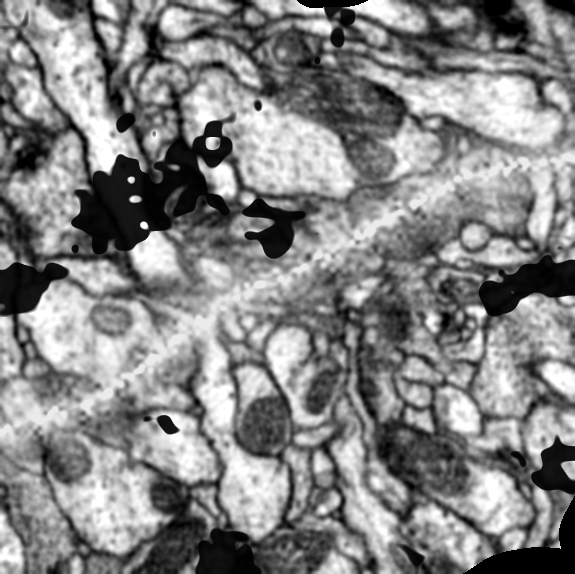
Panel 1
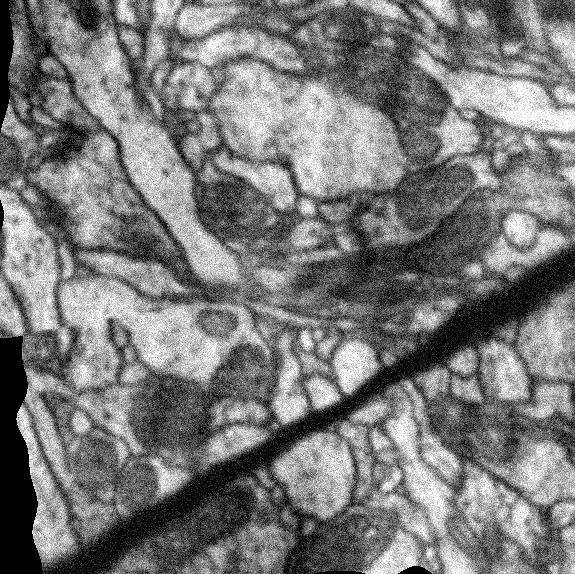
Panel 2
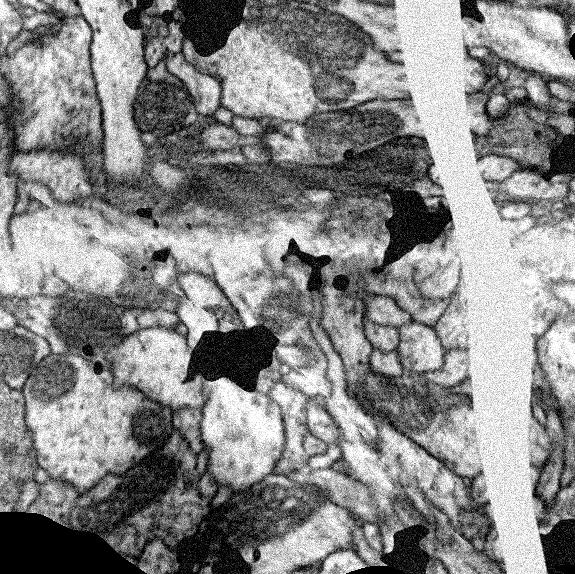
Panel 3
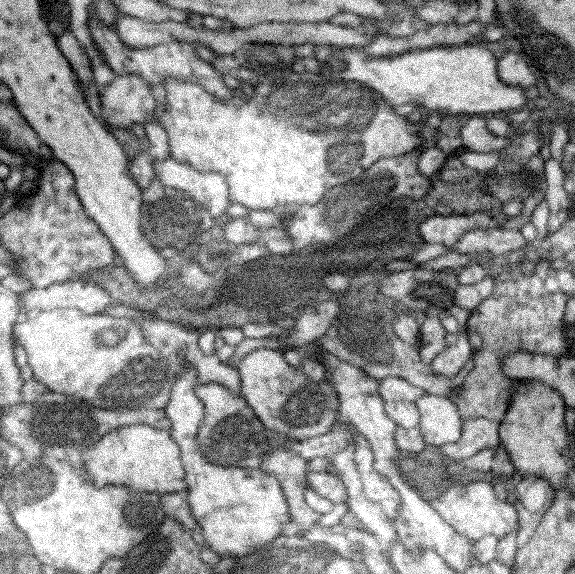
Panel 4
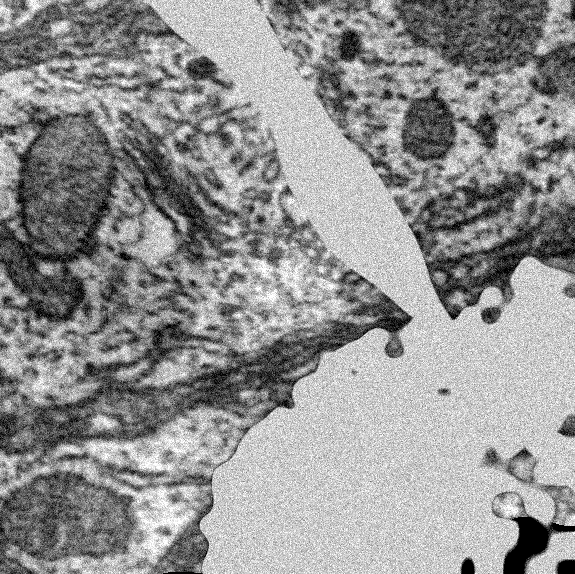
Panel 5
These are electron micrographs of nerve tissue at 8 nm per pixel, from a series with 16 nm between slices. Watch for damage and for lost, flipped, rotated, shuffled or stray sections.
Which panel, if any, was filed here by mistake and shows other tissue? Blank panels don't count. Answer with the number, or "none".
5

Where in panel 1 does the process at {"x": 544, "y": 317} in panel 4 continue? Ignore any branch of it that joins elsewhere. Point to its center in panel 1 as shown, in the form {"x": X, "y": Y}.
{"x": 532, "y": 327}

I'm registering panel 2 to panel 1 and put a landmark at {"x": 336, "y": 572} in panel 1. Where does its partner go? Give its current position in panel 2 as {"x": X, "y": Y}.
{"x": 404, "y": 551}

